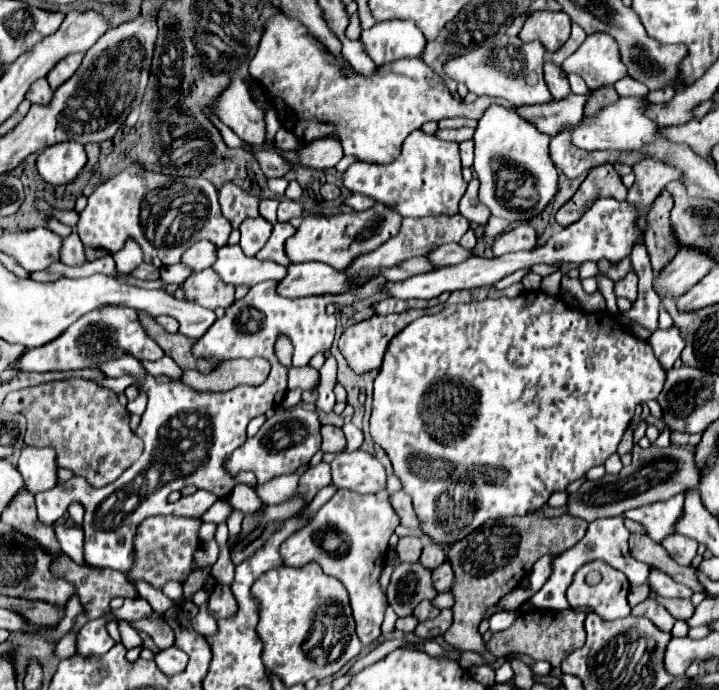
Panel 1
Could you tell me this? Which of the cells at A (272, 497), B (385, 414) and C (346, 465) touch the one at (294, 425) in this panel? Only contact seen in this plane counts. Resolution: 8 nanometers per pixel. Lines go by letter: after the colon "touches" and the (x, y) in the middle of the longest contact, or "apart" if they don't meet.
A: touches (275, 477)
B: apart
C: apart

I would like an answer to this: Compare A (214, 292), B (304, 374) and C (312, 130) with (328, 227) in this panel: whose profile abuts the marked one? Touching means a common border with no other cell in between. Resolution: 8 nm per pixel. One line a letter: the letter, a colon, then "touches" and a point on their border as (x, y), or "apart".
A: apart
B: apart
C: apart

